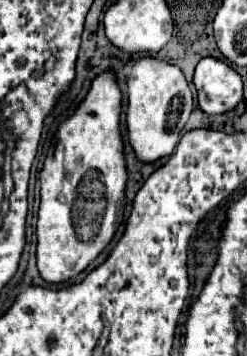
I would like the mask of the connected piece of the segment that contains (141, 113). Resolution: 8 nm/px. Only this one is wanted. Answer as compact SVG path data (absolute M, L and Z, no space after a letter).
M139 58L127 70L127 88L129 88L129 108L127 108L127 134L129 142L143 162L155 162L163 156L169 156L179 138L181 130L193 110L193 96L187 84L183 70L167 60L159 58Z

